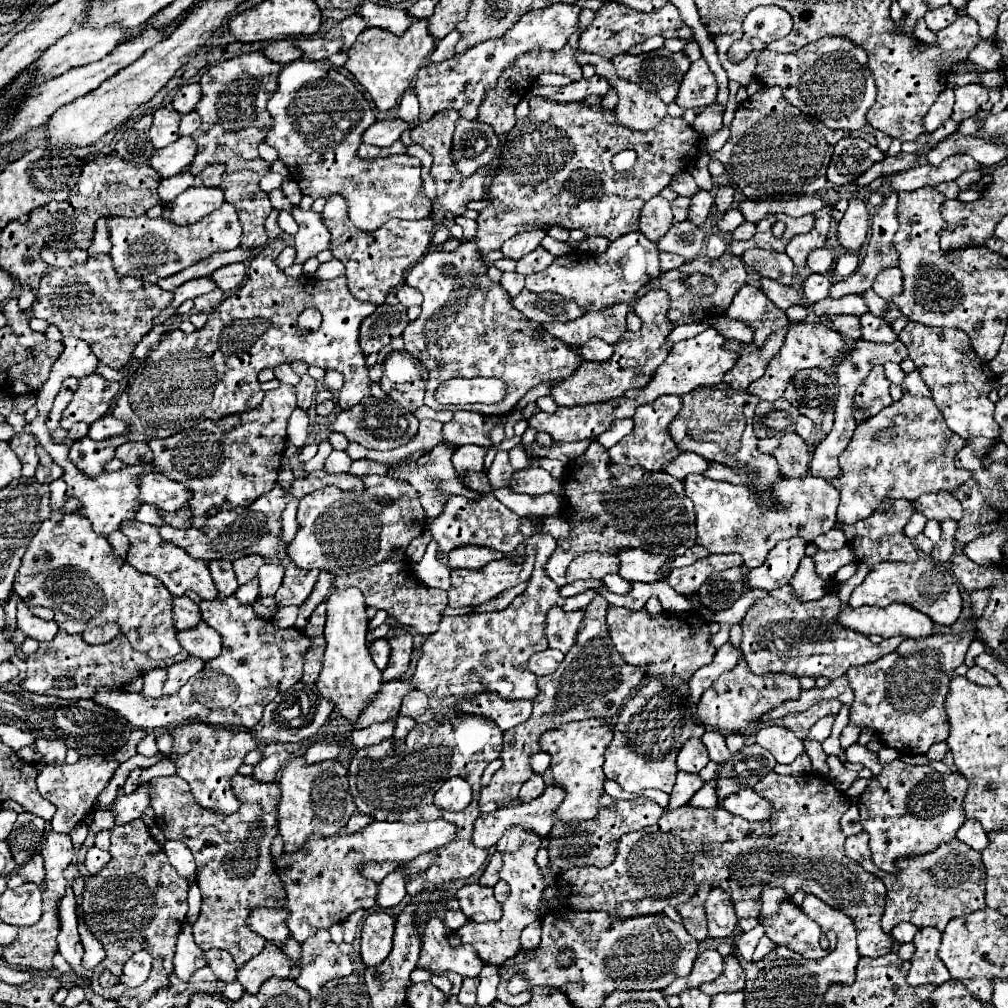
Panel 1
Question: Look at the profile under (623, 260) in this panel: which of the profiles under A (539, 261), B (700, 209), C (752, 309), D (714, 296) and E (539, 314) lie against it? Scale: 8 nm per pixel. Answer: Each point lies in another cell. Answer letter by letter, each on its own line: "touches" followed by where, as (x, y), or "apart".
A: touches (542, 270)
B: apart
C: apart
D: touches (647, 283)
E: touches (560, 295)

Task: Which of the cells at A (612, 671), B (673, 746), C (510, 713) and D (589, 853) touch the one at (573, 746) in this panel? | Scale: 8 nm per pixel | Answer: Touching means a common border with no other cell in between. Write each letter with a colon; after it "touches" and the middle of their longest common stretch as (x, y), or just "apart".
A: touches (568, 722)
B: touches (605, 749)
C: apart
D: touches (583, 819)

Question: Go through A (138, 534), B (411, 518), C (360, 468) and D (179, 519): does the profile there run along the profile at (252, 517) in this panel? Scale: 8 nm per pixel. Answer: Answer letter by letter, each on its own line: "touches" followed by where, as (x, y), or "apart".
A: touches (181, 547)
B: touches (336, 487)
C: touches (354, 474)
D: touches (177, 527)

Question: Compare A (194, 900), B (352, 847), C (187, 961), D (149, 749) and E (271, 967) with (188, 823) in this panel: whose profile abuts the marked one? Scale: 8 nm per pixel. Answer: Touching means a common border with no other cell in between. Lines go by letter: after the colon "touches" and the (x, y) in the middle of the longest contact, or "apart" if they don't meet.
A: touches (201, 901)
B: touches (279, 884)
C: touches (194, 939)
D: apart
E: touches (254, 956)

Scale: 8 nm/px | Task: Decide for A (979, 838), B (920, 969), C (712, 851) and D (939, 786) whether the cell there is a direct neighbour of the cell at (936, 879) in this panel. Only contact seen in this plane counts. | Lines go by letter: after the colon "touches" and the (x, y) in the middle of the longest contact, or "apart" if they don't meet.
A: touches (967, 845)
B: touches (932, 927)
C: touches (874, 875)
D: touches (872, 857)

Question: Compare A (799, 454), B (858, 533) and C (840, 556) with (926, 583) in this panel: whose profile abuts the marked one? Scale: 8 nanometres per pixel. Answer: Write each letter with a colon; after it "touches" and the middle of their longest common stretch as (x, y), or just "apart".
A: apart
B: touches (872, 568)
C: apart

